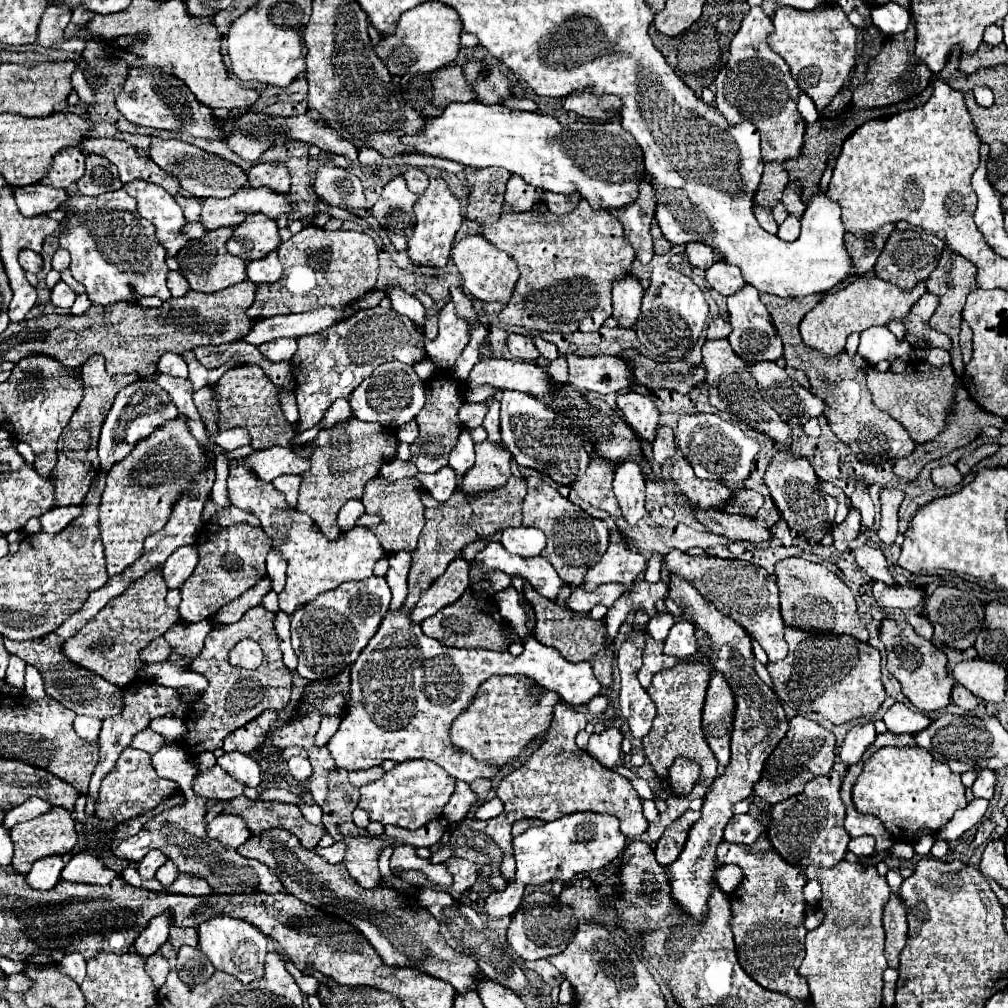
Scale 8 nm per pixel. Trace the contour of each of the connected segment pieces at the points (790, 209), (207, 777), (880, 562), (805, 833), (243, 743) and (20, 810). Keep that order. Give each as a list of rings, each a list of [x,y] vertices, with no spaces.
[[[794,182],[788,184],[788,188],[784,190],[784,196],[782,196],[782,204],[784,204],[788,216],[800,218],[800,216],[804,214],[806,206],[804,206],[804,202],[800,200],[800,184],[794,184]]]
[[[212,766],[208,770],[198,770],[194,776],[192,790],[196,796],[214,798],[214,800],[230,800],[242,794],[244,784],[230,778],[220,766]]]
[[[864,546],[860,550],[856,550],[856,562],[858,566],[872,578],[872,580],[880,580],[884,582],[886,586],[892,586],[894,580],[888,572],[888,566],[886,566],[886,558],[882,554],[882,550],[878,548],[872,548],[872,546]]]
[[[832,770],[826,776],[814,778],[802,794],[774,804],[768,810],[768,836],[774,850],[792,866],[816,866],[830,868],[838,864],[850,842],[844,828],[846,808],[840,798],[840,776]]]
[[[266,710],[266,712],[262,712],[262,716],[254,718],[250,724],[244,724],[242,728],[238,728],[238,732],[232,732],[230,736],[226,736],[224,746],[222,746],[224,752],[236,750],[236,752],[248,754],[248,752],[256,750],[264,742],[266,734],[270,732],[274,718],[276,718],[276,712]]]
[[[30,798],[30,800],[26,800],[24,804],[20,804],[18,808],[12,808],[12,810],[6,814],[6,818],[4,818],[4,826],[6,826],[6,828],[12,828],[14,824],[32,820],[32,818],[36,818],[38,814],[48,812],[50,808],[52,808],[52,806],[46,804],[44,800],[40,800],[40,798]]]

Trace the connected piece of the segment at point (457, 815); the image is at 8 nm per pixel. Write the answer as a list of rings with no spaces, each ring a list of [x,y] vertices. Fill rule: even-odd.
[[[458,780],[450,802],[444,806],[444,818],[450,824],[460,824],[474,804],[476,804],[476,794],[470,790],[470,786],[466,782]]]

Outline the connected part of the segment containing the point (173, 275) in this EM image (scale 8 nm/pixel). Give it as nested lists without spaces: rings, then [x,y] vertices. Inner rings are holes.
[[[168,272],[168,288],[172,296],[184,296],[190,290],[188,282],[180,272]]]

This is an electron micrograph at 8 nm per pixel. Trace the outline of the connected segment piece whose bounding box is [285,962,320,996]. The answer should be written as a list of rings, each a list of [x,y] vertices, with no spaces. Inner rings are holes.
[[[286,962],[285,967],[288,972],[294,976],[298,986],[306,996],[314,995],[317,993],[320,982],[315,977],[310,975],[304,976],[303,973],[298,970],[292,963]]]

